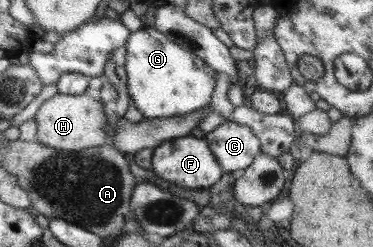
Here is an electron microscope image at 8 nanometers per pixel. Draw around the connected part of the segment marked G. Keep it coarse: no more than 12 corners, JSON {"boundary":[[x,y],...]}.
{"boundary":[[147,26],[124,47],[143,118],[210,104],[214,70]]}

